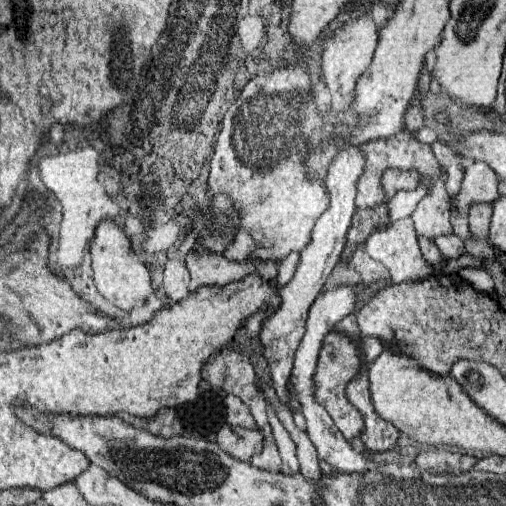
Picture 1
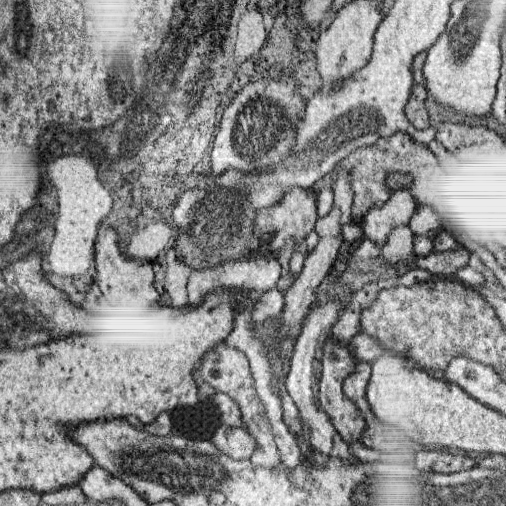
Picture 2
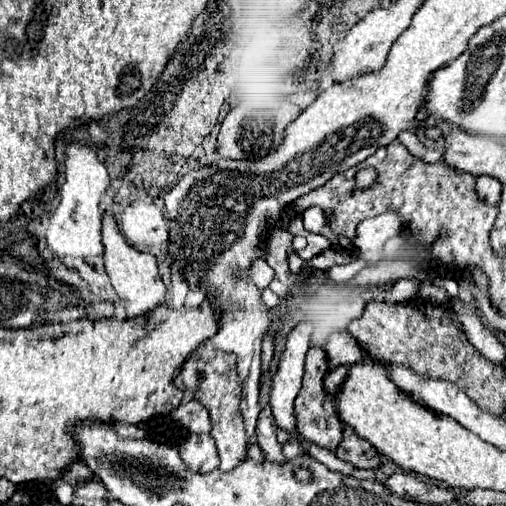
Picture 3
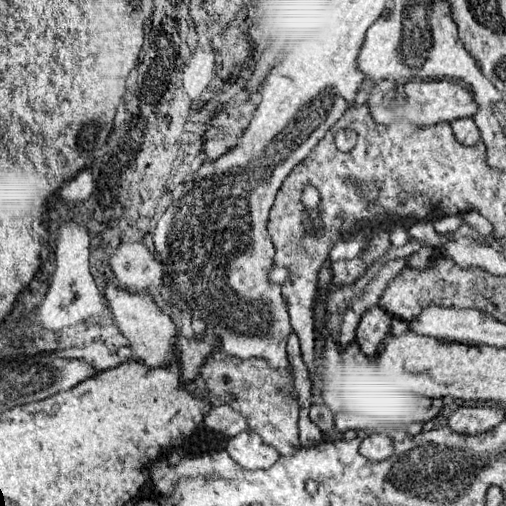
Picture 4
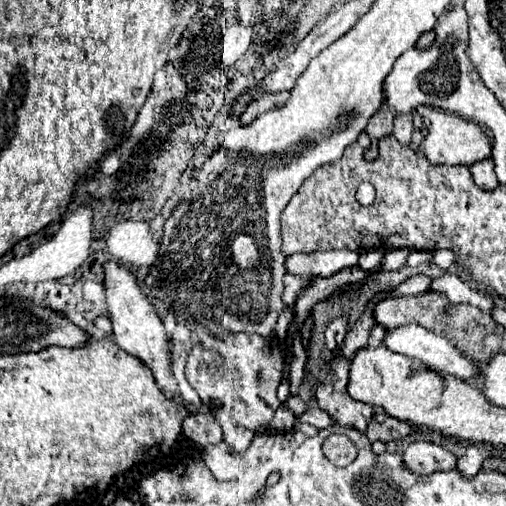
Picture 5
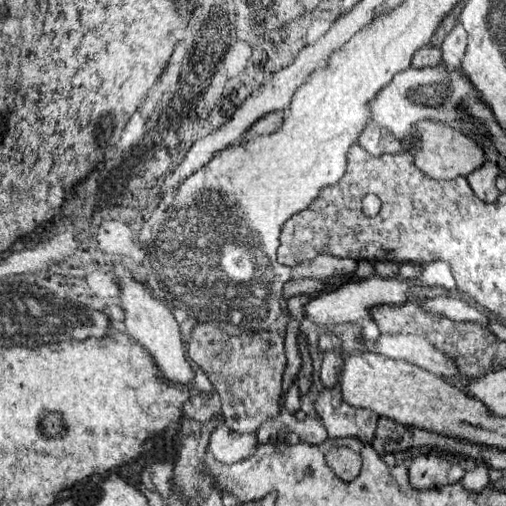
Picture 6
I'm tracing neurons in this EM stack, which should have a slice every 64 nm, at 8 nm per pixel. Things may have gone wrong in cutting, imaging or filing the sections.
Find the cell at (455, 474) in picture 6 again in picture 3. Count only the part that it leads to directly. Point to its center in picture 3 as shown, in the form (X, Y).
(410, 487)

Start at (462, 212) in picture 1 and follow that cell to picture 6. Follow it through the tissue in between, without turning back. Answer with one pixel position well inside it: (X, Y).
(484, 184)

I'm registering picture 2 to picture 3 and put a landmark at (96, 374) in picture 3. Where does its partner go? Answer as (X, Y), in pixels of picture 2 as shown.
(104, 382)

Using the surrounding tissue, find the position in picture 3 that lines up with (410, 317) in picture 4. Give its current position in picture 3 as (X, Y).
(376, 354)

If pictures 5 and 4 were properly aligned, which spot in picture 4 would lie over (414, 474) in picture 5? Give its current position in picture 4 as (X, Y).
(463, 442)

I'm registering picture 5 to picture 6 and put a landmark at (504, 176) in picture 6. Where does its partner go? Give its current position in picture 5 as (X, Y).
(504, 167)

